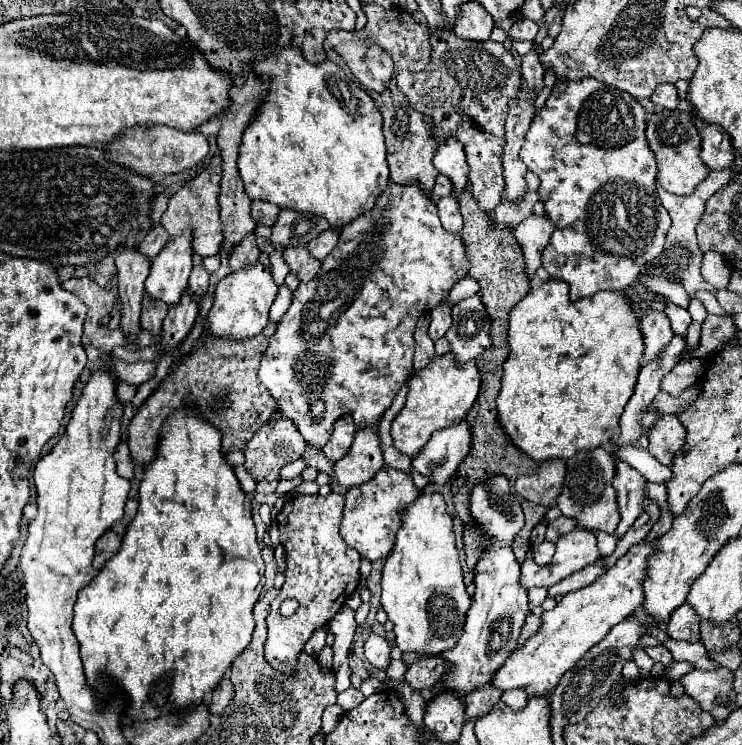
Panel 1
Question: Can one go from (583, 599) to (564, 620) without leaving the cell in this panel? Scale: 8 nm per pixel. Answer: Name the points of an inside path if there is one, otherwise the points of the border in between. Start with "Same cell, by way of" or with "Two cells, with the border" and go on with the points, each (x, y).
Same cell, by way of (572, 608)

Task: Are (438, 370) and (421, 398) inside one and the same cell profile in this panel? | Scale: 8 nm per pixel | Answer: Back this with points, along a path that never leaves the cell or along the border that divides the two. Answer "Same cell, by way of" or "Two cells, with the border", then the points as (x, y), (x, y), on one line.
Same cell, by way of (434, 385)

